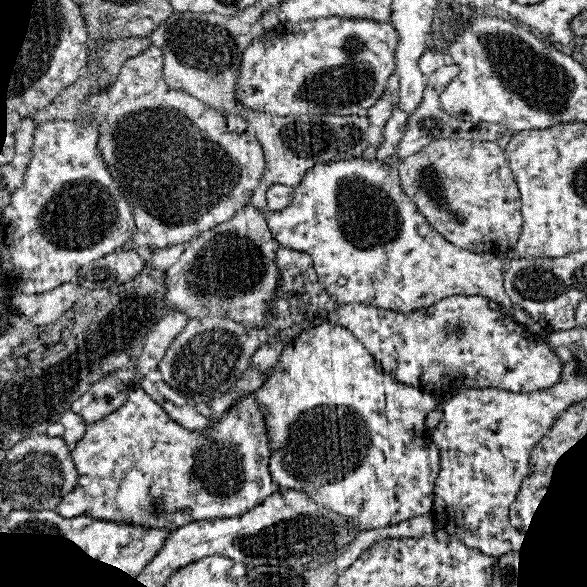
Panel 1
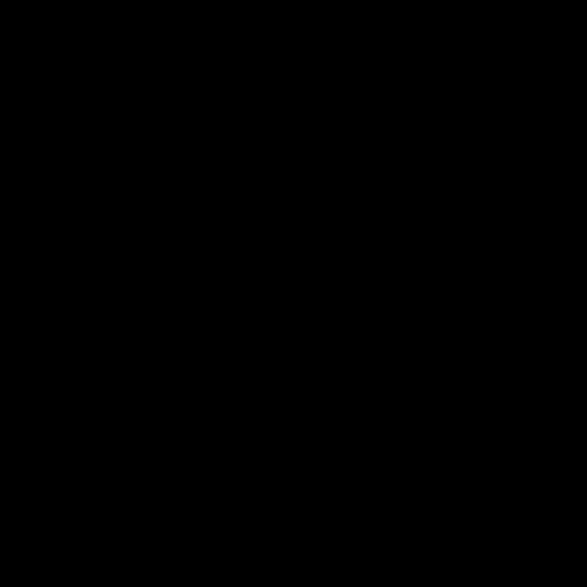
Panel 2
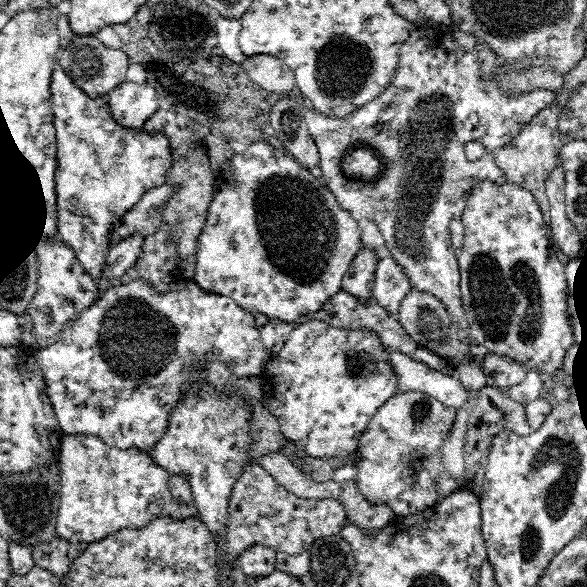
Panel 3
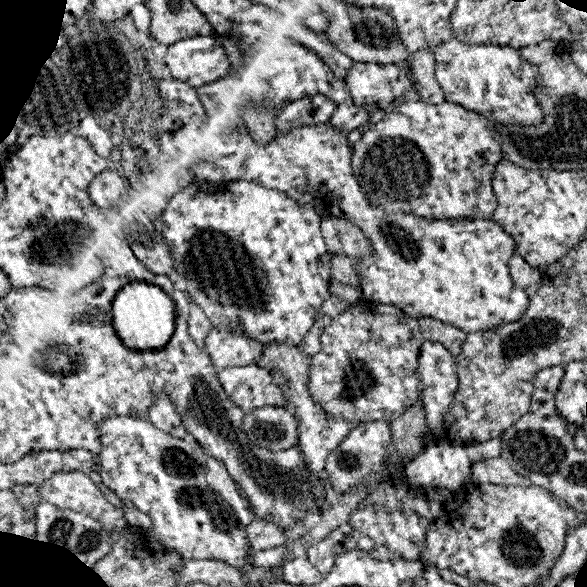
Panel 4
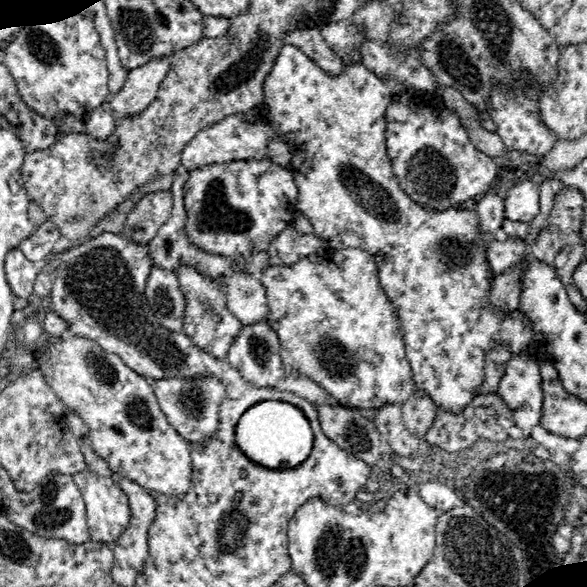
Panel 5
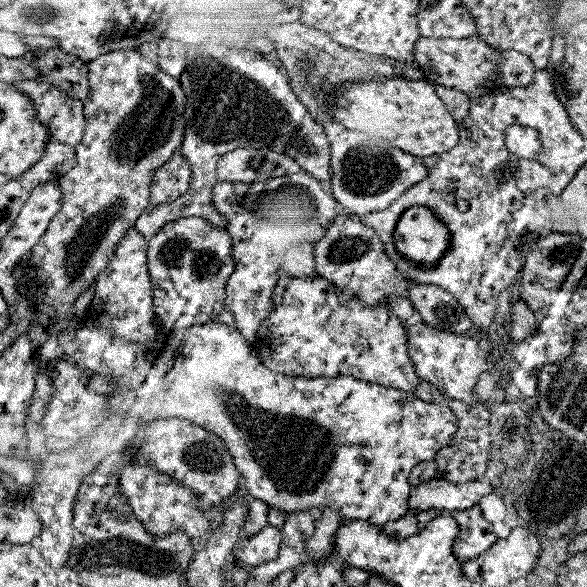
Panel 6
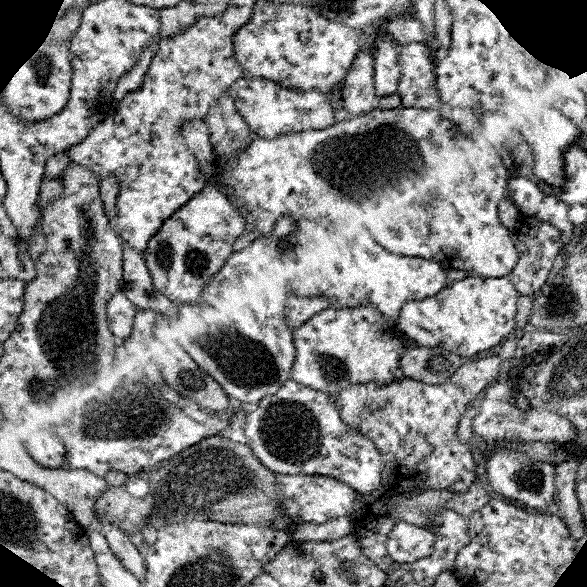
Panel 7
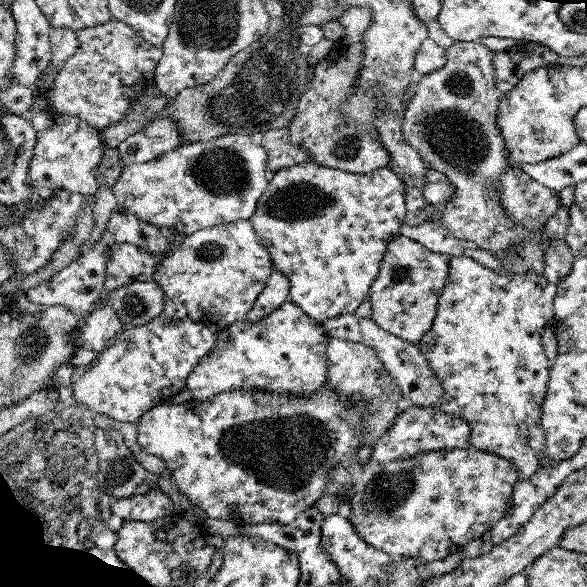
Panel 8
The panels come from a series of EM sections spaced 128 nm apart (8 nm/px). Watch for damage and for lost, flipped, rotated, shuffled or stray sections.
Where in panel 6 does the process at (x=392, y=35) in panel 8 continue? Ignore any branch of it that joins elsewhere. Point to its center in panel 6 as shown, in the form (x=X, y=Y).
(x=234, y=99)

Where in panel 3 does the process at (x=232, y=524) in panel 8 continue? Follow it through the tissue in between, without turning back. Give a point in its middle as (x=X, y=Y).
(x=63, y=290)

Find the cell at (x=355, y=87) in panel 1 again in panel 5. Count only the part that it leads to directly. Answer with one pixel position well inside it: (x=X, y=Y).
(x=129, y=430)

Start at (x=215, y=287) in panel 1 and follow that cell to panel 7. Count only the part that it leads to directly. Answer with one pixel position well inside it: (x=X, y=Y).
(x=336, y=257)

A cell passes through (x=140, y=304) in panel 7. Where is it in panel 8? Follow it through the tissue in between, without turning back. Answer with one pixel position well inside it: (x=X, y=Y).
(x=434, y=236)

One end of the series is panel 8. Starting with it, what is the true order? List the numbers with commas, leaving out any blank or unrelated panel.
8, 7, 6, 5, 4, 3, 1

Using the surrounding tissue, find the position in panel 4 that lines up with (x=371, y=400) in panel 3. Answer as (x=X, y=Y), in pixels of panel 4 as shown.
(x=354, y=415)

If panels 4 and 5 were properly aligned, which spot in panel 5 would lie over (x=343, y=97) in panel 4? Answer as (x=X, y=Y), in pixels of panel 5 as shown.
(x=499, y=238)

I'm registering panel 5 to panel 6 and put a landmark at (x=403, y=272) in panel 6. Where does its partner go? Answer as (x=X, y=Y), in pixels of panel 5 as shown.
(x=301, y=406)

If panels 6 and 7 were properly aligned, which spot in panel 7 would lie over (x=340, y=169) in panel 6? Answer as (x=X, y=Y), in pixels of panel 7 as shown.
(x=269, y=420)

